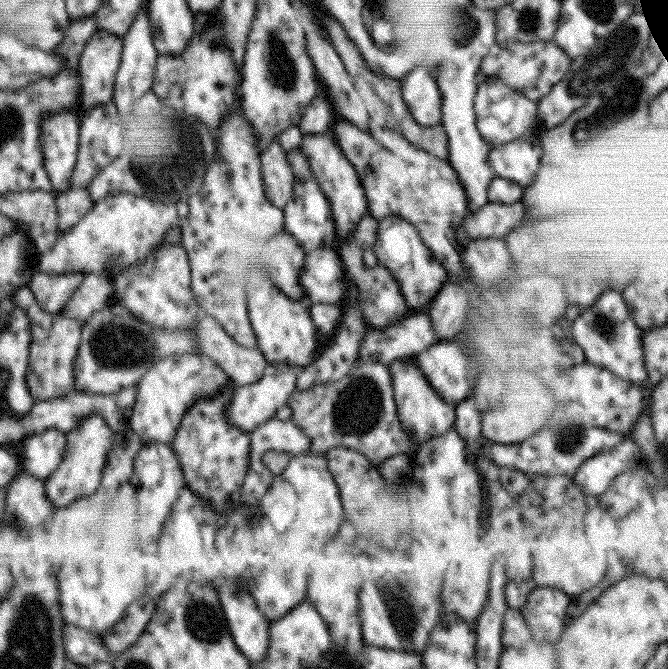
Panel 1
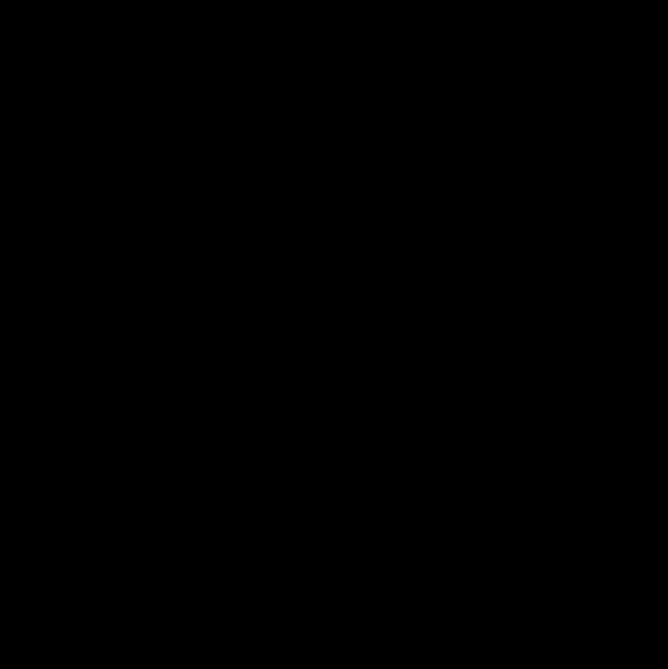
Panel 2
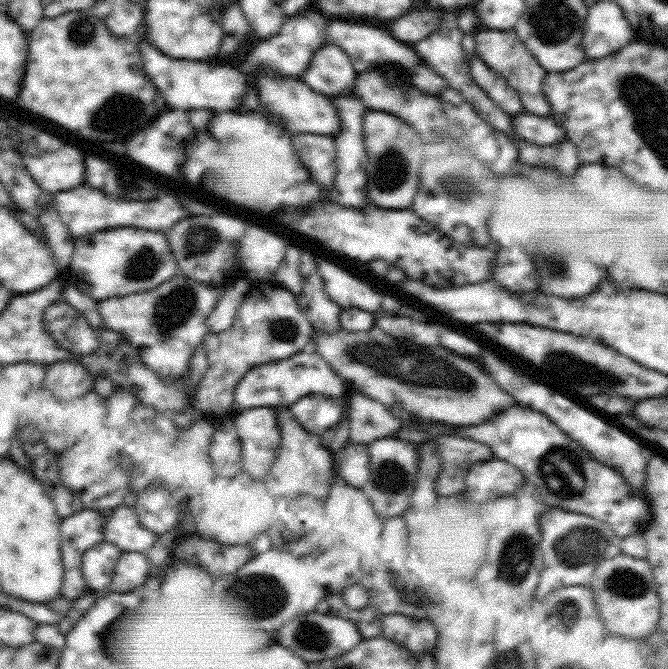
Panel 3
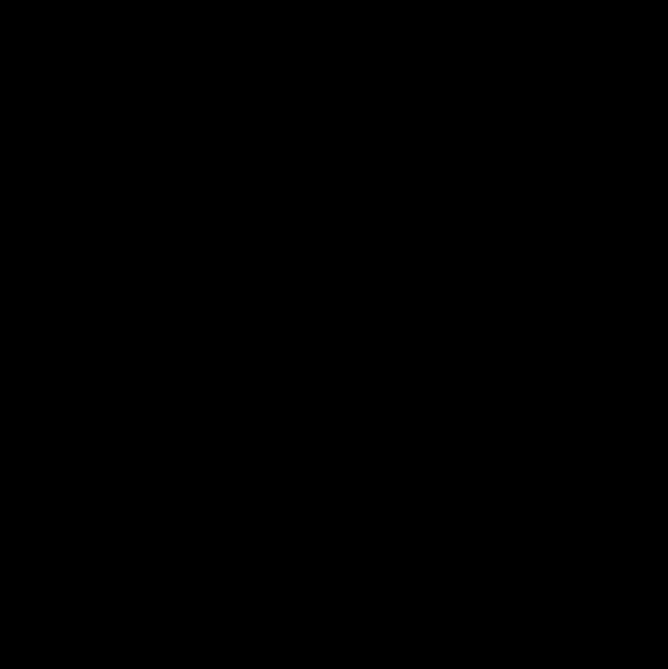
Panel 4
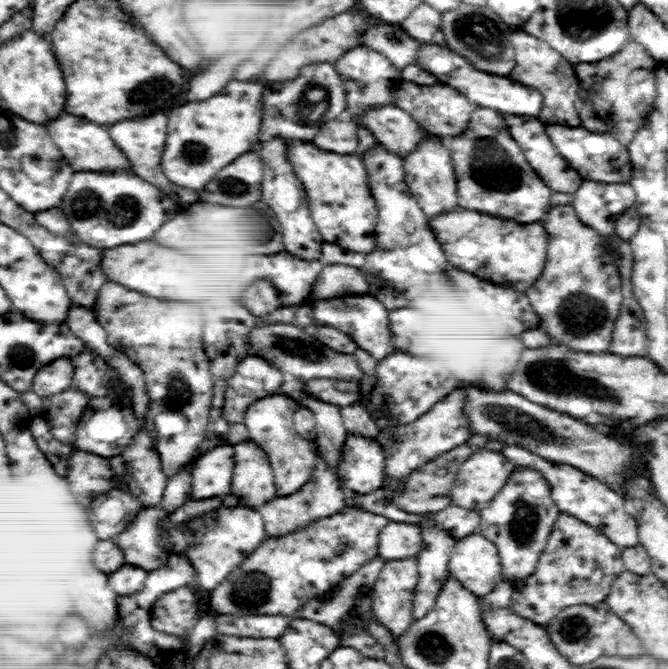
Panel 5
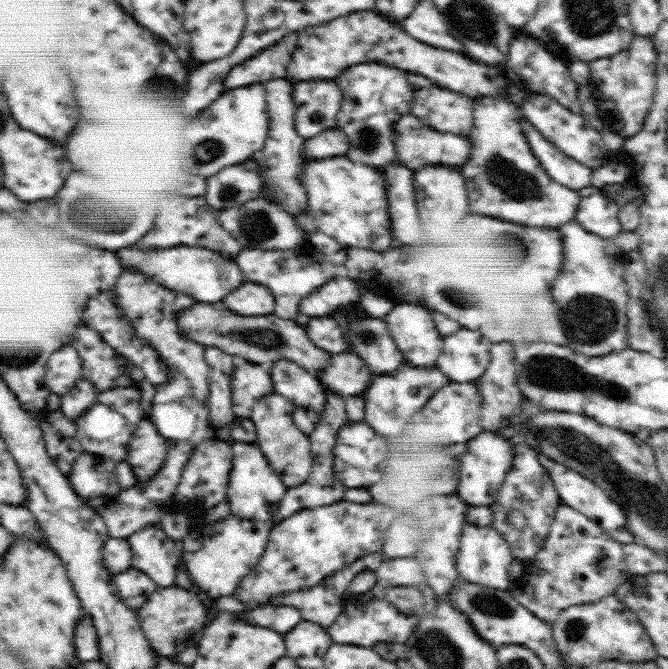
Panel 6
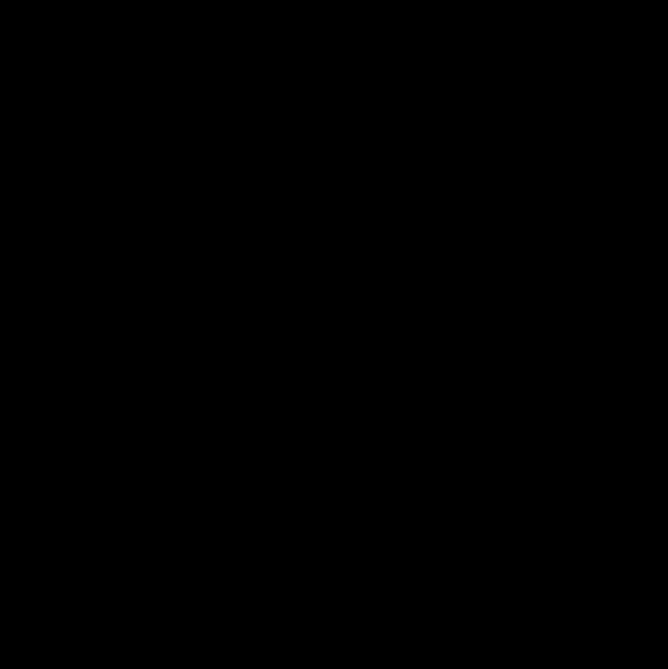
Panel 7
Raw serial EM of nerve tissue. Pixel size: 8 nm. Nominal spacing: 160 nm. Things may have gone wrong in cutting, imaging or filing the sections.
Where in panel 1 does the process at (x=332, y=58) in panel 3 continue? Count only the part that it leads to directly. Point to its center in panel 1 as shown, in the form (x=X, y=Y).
(x=43, y=450)

